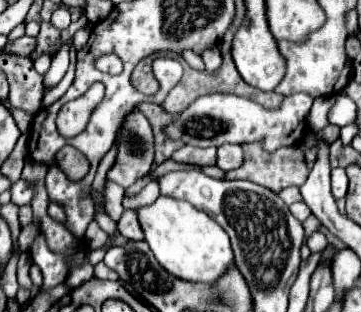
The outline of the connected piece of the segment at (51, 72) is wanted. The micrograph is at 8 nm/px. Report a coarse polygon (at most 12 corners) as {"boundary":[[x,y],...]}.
{"boundary":[[68,43],[58,47],[44,75],[44,93],[68,71]]}

